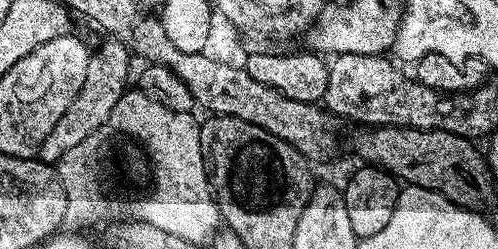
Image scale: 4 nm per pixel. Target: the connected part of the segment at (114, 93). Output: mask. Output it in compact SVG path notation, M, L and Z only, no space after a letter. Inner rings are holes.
M111 38L105 39L100 49L93 51L88 57L86 66L86 82L82 82L82 90L70 102L70 110L62 114L58 126L50 130L48 137L42 141L38 149L39 159L46 164L55 165L66 154L66 150L74 150L84 140L89 139L103 124L112 119L112 111L119 100L124 97L128 84L128 67L134 63L125 44ZM128 84L128 85L127 85Z

